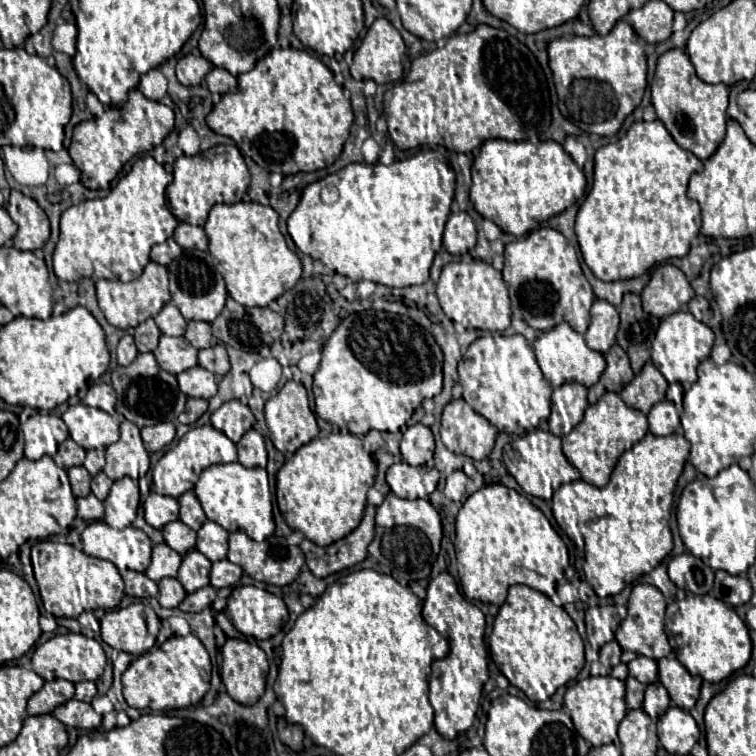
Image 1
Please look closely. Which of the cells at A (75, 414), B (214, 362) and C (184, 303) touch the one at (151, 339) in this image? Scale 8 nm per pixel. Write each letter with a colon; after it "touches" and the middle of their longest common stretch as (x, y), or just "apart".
A: apart
B: apart
C: apart

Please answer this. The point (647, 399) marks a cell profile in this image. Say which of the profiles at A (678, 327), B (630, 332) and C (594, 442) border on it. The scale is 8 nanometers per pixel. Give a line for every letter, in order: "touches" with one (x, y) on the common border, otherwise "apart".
A: touches (659, 371)
B: touches (642, 367)
C: touches (629, 405)

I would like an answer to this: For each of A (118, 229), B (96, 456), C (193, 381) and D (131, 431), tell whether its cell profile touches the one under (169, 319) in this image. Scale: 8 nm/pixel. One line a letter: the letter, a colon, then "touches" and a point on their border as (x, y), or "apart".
A: apart
B: apart
C: apart
D: apart

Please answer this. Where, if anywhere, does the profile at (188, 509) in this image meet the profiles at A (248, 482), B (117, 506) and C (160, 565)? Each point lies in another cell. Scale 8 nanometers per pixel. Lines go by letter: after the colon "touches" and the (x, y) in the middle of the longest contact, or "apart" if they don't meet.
A: touches (200, 503)
B: apart
C: apart

